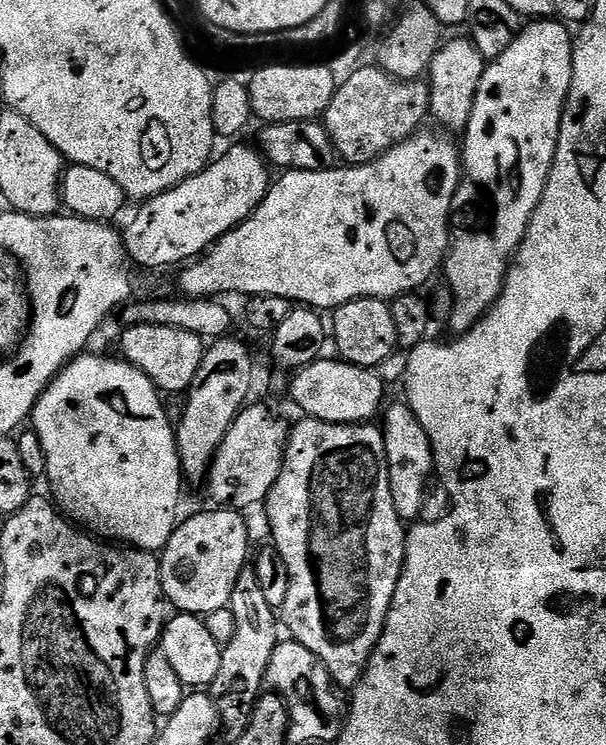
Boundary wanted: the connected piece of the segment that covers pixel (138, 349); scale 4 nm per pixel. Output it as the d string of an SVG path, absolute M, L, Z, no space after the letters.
M134 326L125 327L120 336L120 348L123 359L133 364L161 393L187 393L198 374L198 366L202 366L202 358L206 351L205 341L198 334L190 334L190 330L178 330L174 326Z

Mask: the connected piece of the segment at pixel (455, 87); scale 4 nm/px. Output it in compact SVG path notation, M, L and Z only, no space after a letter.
M463 39L452 40L449 44L448 41L441 43L438 54L434 54L426 73L428 110L431 119L436 119L441 124L441 129L449 128L444 130L456 134L463 133L470 122L478 86L482 82L482 74L486 67L484 55L478 51L476 45L471 39Z

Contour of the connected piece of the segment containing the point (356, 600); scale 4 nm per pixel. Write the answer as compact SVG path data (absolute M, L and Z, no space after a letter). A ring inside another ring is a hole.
M300 418L297 424L291 425L288 433L288 445L284 451L284 465L278 474L278 482L270 490L266 501L268 508L268 524L272 527L271 543L282 554L282 562L286 562L286 570L290 574L290 590L286 590L286 602L282 609L282 624L288 627L287 635L306 646L323 662L337 689L355 689L368 669L368 659L372 656L380 635L384 632L384 623L390 610L390 602L394 598L394 590L398 586L398 578L404 569L404 541L406 524L401 520L398 510L394 510L394 494L390 490L390 474L386 462L383 431L375 423L363 424L331 424L311 418Z

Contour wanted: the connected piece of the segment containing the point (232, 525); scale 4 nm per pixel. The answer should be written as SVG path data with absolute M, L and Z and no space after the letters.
M220 506L215 510L217 512L200 512L189 520L181 519L172 530L170 542L164 551L159 553L164 598L177 613L189 612L191 616L206 618L214 610L229 607L238 574L242 574L242 570L249 563L248 524L240 517L243 515L227 506Z

